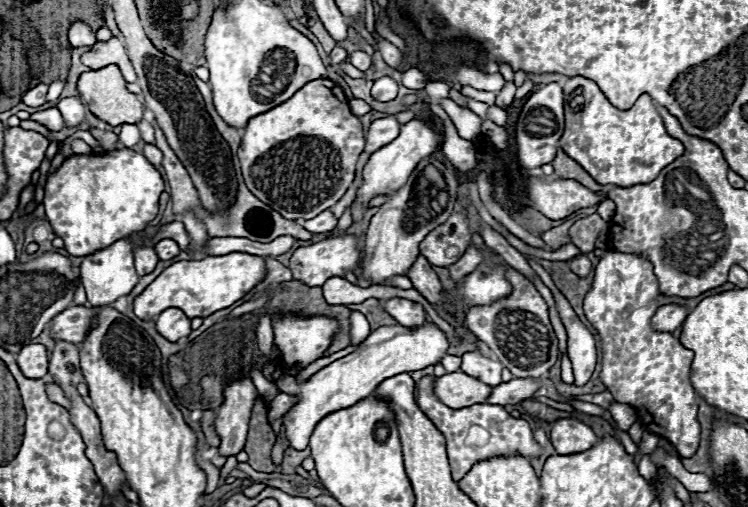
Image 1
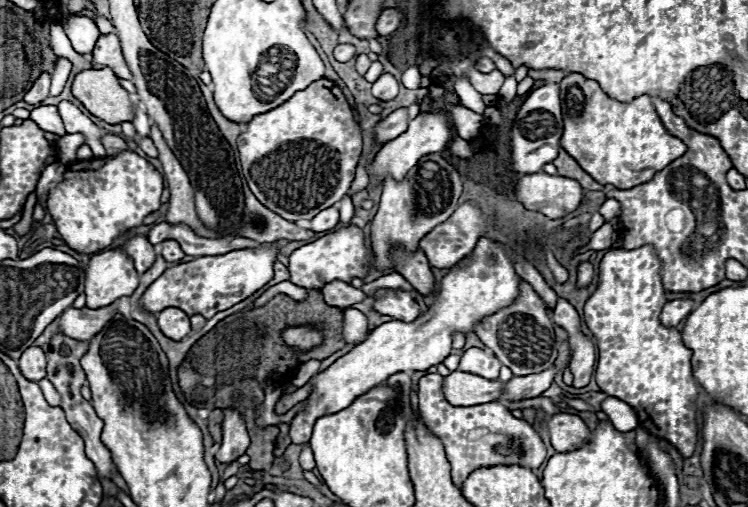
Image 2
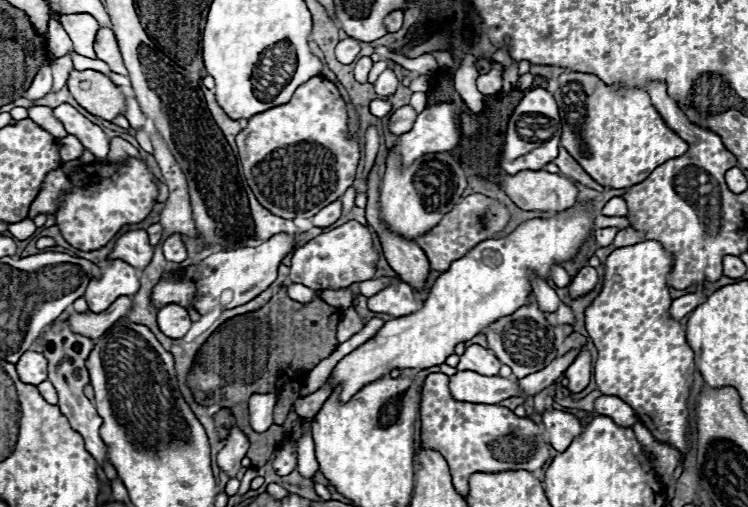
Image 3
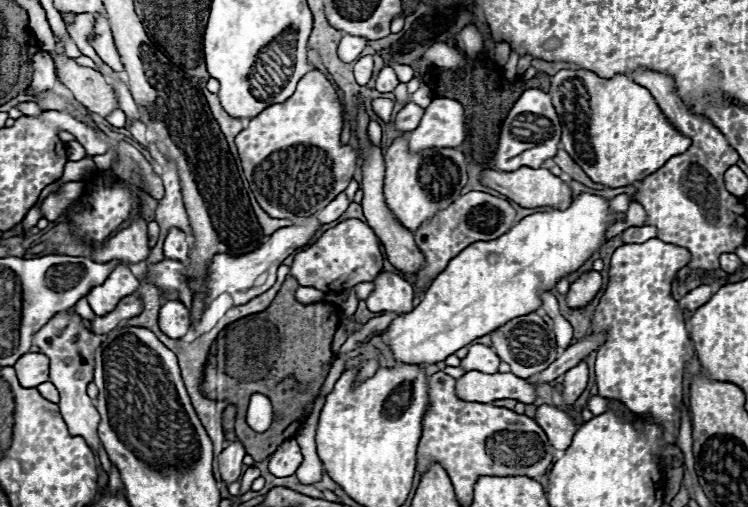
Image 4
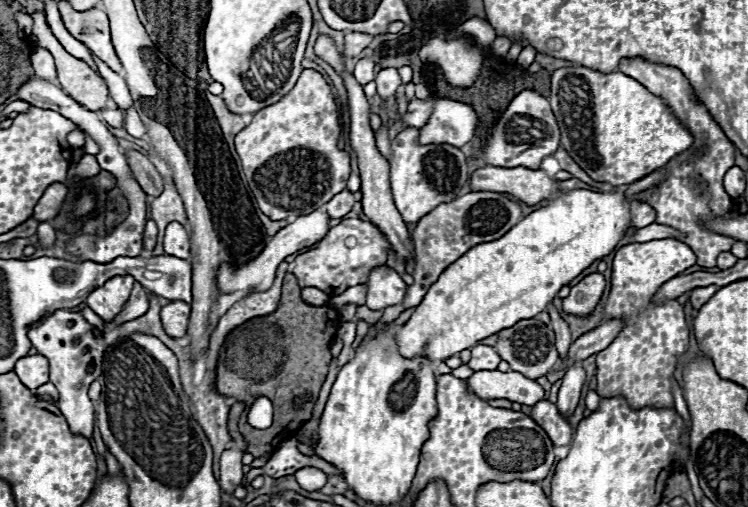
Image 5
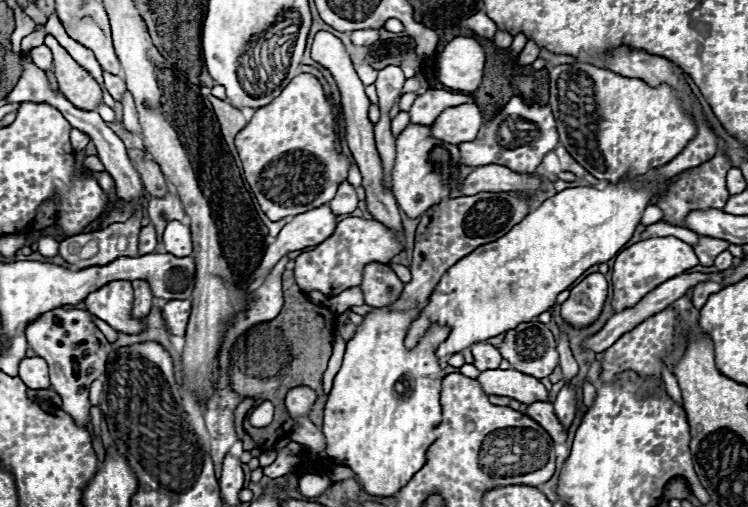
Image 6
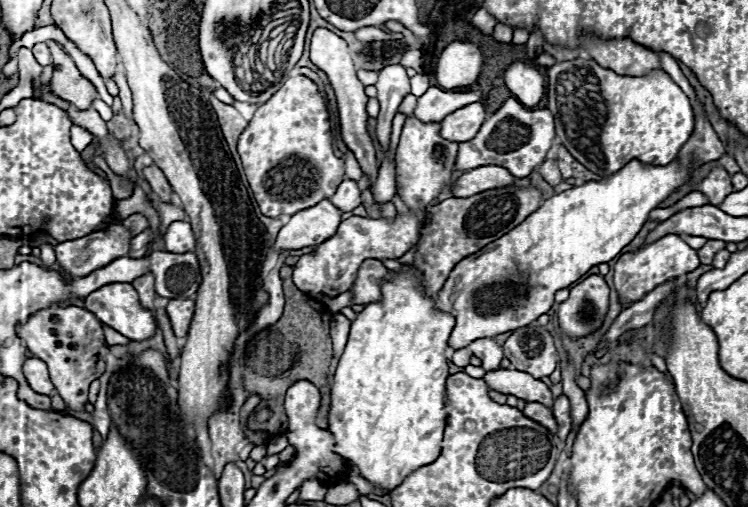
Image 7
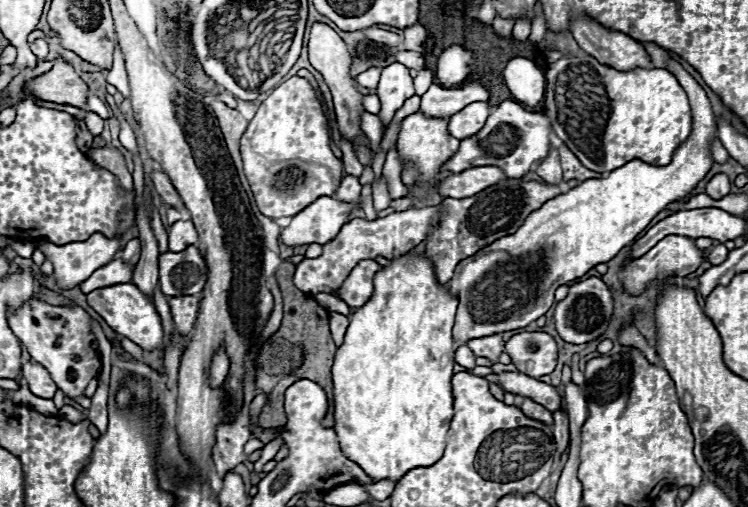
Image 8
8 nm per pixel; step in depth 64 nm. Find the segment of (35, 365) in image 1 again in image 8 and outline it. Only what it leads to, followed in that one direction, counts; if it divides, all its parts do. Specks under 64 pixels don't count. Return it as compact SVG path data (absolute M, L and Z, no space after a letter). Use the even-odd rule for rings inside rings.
M28 362L24 364L24 378L26 378L26 384L30 388L30 392L38 398L52 398L54 392L58 390L54 380L50 378L50 374L46 372L44 366L36 364L36 362Z

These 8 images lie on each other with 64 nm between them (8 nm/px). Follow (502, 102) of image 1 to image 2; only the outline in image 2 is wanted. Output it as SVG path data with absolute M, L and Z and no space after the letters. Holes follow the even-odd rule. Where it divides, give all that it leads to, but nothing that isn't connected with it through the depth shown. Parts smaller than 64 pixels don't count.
M508 76L508 78L506 78L506 82L504 82L504 86L500 88L498 96L500 96L502 100L506 100L506 102L510 102L510 100L516 96L516 78L514 78L514 76Z

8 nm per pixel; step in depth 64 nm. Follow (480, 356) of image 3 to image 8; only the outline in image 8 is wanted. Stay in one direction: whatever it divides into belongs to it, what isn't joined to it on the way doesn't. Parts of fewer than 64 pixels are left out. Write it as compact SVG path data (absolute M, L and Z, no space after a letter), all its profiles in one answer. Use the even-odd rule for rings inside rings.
M502 334L482 336L482 338L476 338L476 340L468 340L466 344L470 346L470 350L472 350L476 356L490 358L492 362L498 362L498 356L500 356L500 354L502 354L502 350L504 350Z

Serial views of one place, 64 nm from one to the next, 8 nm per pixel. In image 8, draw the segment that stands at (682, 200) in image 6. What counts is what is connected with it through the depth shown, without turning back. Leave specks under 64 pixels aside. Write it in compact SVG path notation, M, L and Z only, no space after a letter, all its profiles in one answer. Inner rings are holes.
M716 174L706 186L706 194L714 200L720 200L730 192L732 192L732 186L730 186L730 180L728 180L726 174Z

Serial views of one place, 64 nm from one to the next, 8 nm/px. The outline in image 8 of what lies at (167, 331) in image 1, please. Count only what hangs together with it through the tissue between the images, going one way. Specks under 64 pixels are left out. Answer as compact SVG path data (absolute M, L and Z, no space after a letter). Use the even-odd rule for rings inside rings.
M174 296L170 298L170 310L174 318L174 326L180 334L188 334L198 318L200 296Z

